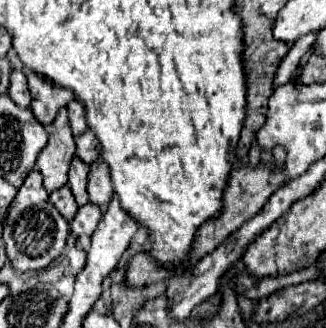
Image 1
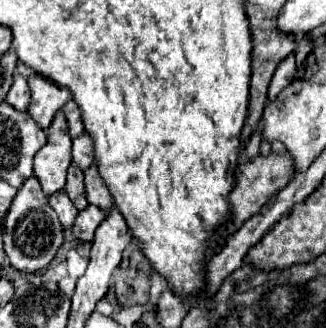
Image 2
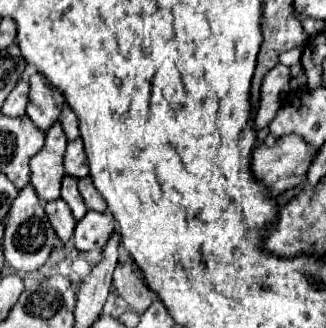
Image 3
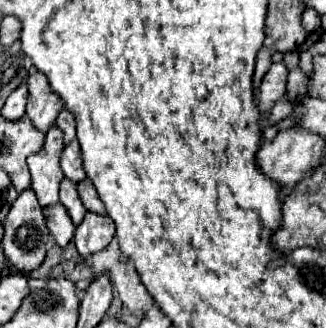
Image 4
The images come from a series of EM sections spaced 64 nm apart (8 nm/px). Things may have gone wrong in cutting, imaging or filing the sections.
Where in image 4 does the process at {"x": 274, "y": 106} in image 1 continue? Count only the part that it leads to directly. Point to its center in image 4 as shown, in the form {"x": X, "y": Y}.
{"x": 321, "y": 117}

